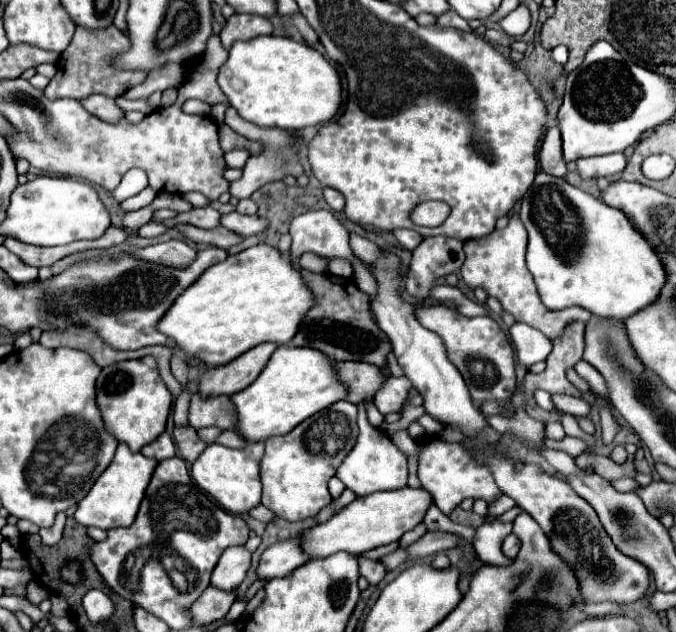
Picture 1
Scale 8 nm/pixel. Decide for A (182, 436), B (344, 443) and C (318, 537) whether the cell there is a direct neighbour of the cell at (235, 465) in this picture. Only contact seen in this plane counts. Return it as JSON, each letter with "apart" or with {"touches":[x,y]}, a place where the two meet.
{"A":{"touches":[199,455]},"B":{"touches":[258,472]},"C":"apart"}

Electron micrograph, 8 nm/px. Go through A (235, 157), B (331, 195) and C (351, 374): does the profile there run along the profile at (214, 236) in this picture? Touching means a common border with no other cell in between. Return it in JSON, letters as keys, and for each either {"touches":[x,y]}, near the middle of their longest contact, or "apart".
{"A":"apart","B":"apart","C":"apart"}

